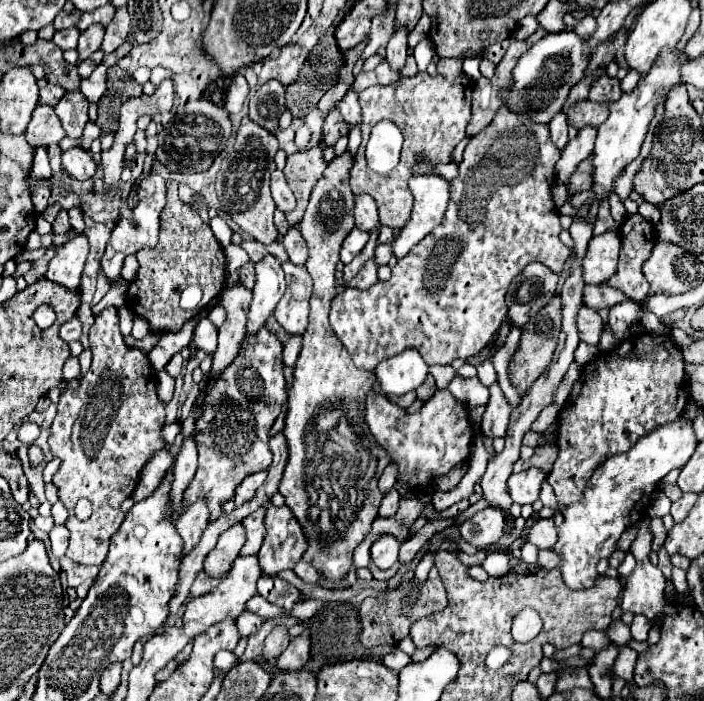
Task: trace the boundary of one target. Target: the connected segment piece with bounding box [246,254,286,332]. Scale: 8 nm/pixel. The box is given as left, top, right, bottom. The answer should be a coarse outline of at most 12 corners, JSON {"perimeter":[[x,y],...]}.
{"perimeter":[[272,254],[256,262],[246,332],[258,332],[286,290]]}

